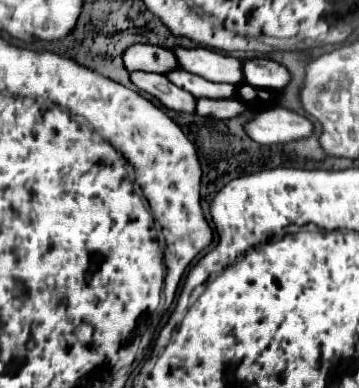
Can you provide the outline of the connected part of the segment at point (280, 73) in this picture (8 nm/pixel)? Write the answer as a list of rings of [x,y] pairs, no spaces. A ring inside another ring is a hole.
[[[245,59],[243,65],[243,79],[251,87],[261,89],[283,89],[289,83],[289,73],[283,65],[271,59]]]

